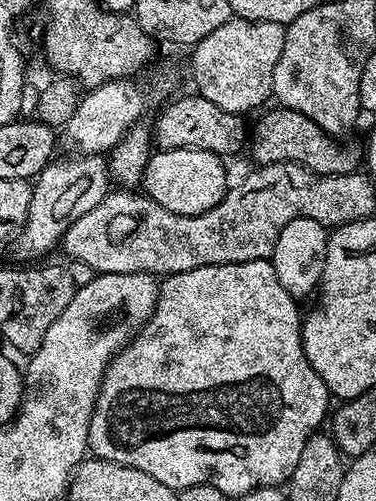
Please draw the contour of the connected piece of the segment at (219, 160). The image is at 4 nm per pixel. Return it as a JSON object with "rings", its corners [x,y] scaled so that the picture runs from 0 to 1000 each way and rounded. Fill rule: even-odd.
{"rings":[[[420,299],[407,305],[378,351],[375,373],[386,389],[402,391],[436,419],[457,419],[457,427],[543,427],[564,419],[601,391],[606,361],[601,361],[601,335],[593,313],[553,299]]]}

